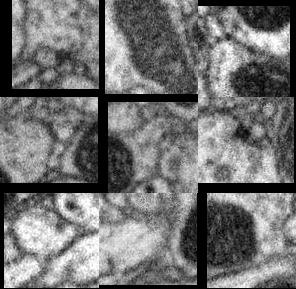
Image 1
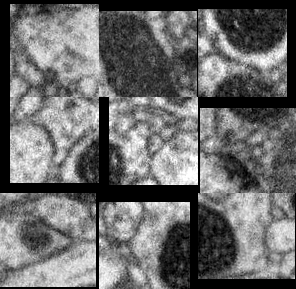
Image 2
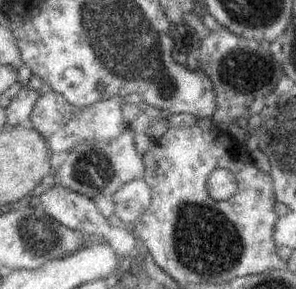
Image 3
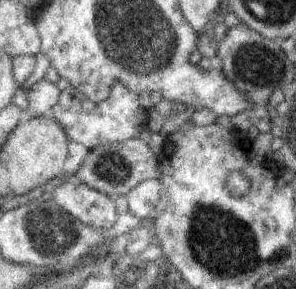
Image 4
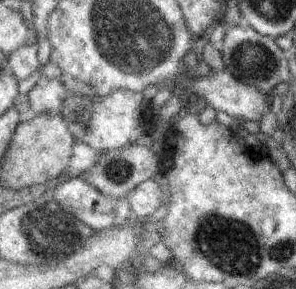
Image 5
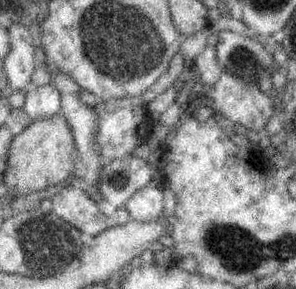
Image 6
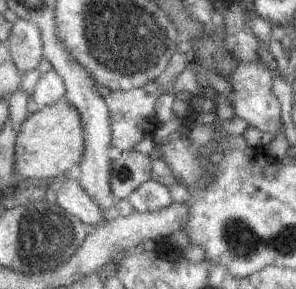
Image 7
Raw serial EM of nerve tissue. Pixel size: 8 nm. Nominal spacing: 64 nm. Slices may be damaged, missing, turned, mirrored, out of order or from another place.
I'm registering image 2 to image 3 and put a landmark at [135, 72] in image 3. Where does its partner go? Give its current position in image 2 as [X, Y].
[140, 92]

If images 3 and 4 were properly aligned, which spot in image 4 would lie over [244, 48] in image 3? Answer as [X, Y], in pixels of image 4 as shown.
[261, 48]

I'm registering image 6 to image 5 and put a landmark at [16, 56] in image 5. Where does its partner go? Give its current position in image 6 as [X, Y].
[9, 67]

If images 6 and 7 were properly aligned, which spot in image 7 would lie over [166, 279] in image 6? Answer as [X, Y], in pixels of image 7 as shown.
[166, 273]

